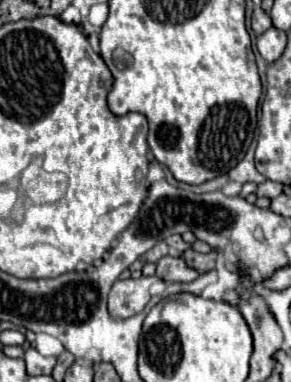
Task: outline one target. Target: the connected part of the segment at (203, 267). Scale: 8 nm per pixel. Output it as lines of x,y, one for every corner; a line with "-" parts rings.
187,249
187,251
183,253
183,257
185,257
185,261
187,261
187,265
189,265
191,269
195,269
195,271
199,271
199,273
207,273
207,271
215,269
217,253
211,251
211,253
203,255
203,253
197,253
197,251
193,251
193,249

